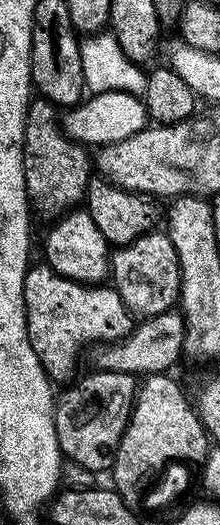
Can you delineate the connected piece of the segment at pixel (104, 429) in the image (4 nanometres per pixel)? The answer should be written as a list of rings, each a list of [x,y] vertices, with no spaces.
[[[97,369],[96,371],[89,371],[89,373],[84,377],[84,375],[78,376],[76,380],[72,383],[66,384],[65,389],[56,394],[55,400],[53,402],[53,418],[55,419],[55,435],[59,439],[59,447],[61,448],[62,458],[74,461],[75,463],[81,464],[82,467],[87,467],[87,471],[91,471],[95,475],[101,475],[101,472],[112,470],[113,464],[115,463],[115,455],[119,451],[119,442],[123,439],[123,431],[127,427],[129,422],[129,416],[133,410],[133,400],[137,397],[137,386],[139,384],[138,378],[132,373],[124,373],[123,371],[103,371],[102,369]]]

